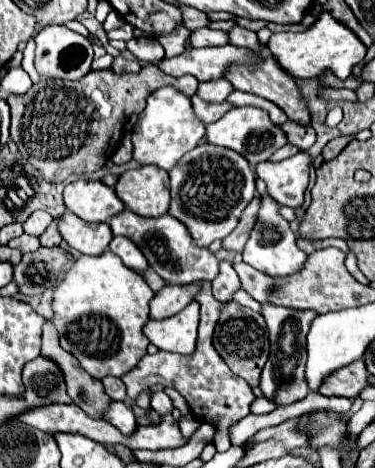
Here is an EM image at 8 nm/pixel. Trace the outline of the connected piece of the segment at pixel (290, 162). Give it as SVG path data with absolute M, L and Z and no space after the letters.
M299 151L297 155L271 163L263 161L255 167L255 173L267 183L269 195L279 203L291 209L297 209L305 201L305 189L309 183L309 165L311 155L307 151Z

